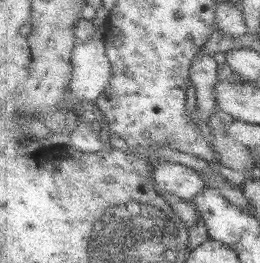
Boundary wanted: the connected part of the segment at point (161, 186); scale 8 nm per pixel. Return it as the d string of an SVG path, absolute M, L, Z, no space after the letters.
M162 162L154 169L154 178L157 182L156 189L159 189L162 196L168 194L188 202L194 202L209 188L201 174L186 164Z

